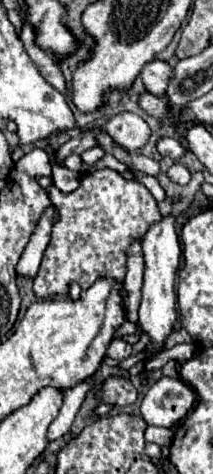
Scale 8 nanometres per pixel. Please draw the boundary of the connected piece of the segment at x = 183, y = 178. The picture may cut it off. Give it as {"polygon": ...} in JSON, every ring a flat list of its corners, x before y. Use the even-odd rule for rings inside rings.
{"polygon":[[170,166,166,174,176,184,182,184,184,186,184,184,190,182,190,170,188,170,188,166]]}

